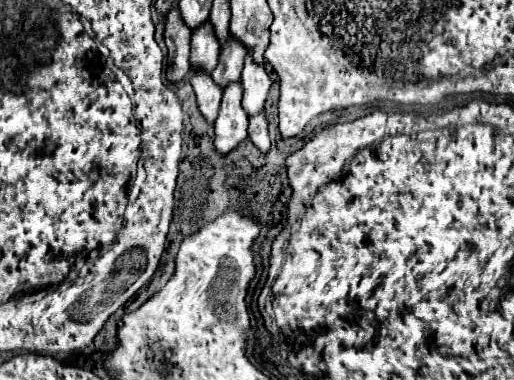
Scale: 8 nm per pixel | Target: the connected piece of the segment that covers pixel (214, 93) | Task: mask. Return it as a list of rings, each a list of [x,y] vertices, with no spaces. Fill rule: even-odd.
[[[196,73],[196,77],[190,77],[190,83],[194,87],[194,93],[198,97],[198,111],[202,113],[202,117],[214,125],[216,117],[218,117],[218,109],[220,109],[220,101],[222,101],[222,91],[220,87],[212,81],[212,77],[204,77],[204,73]]]

